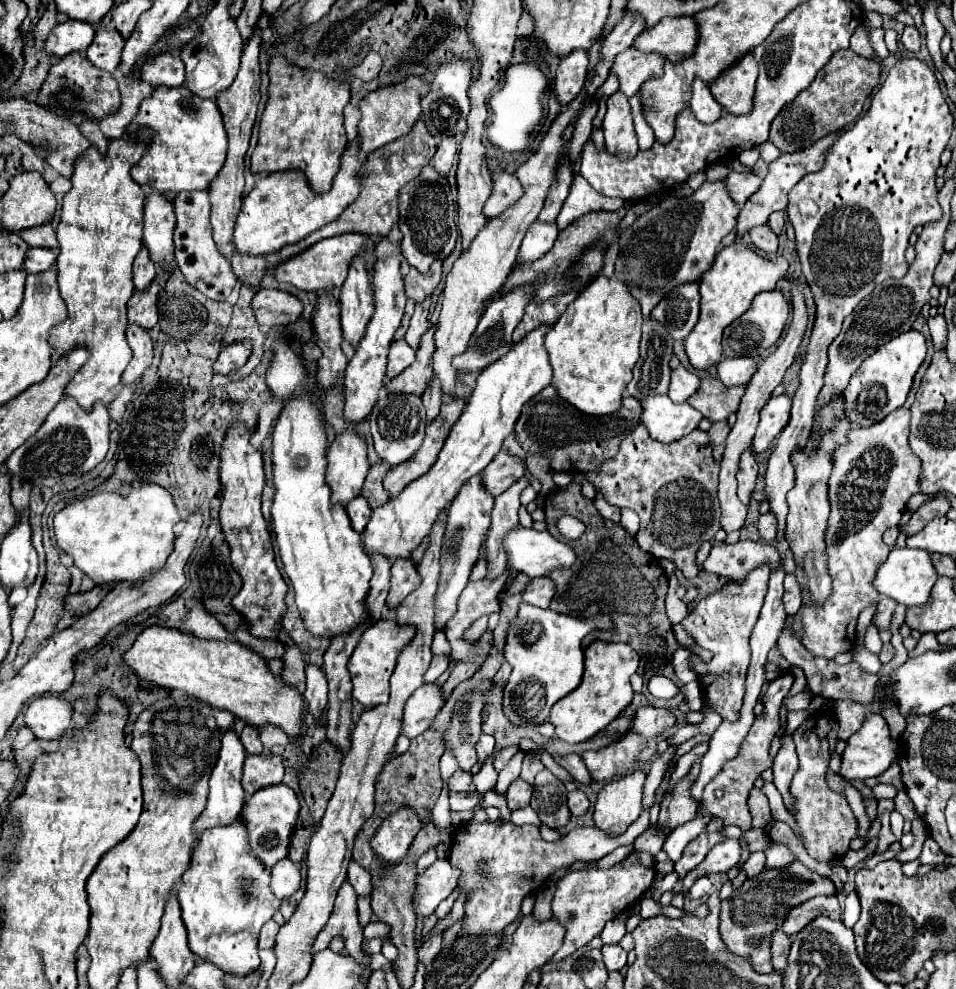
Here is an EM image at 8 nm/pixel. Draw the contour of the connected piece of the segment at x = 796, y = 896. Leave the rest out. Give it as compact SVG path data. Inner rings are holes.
M792 861L780 869L764 869L760 875L746 879L734 893L722 901L720 911L720 937L726 949L734 955L744 957L758 973L772 973L772 955L770 955L770 941L778 927L782 927L790 909L798 907L800 903L816 897L816 895L834 895L834 883L810 871L800 861Z

